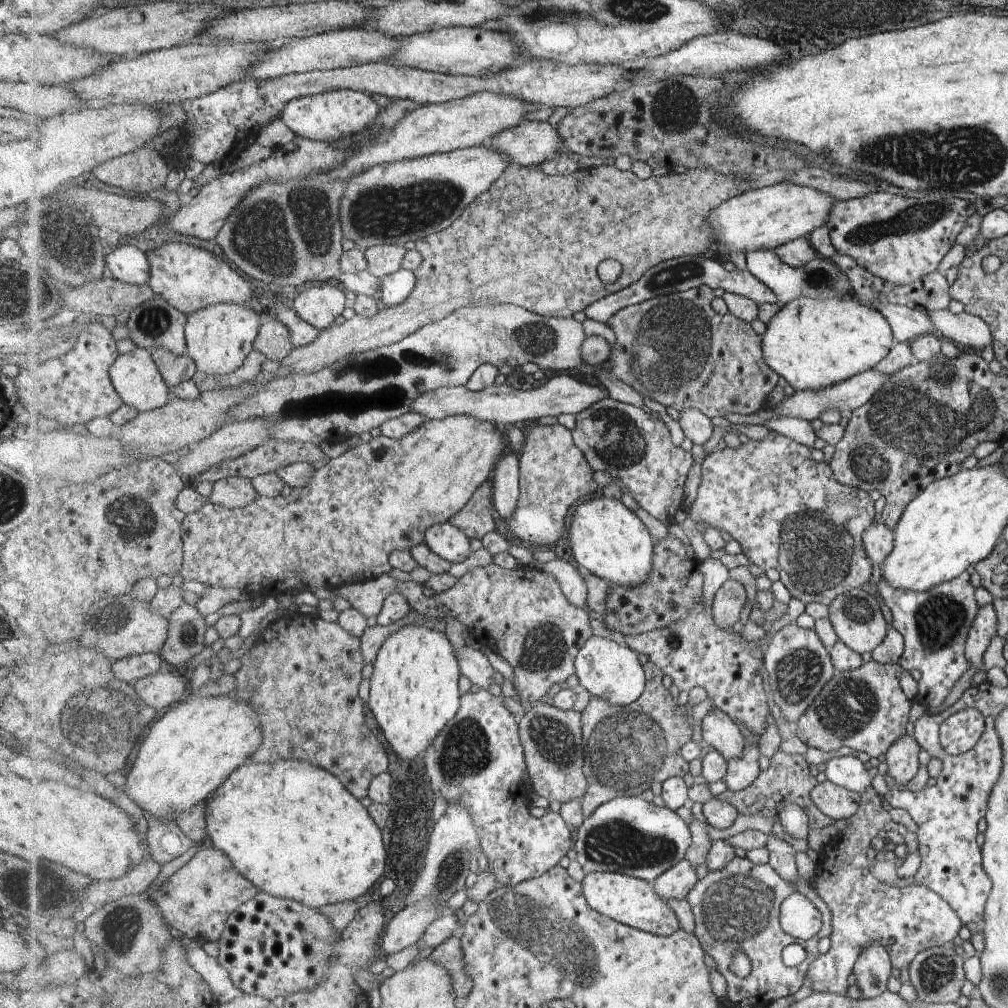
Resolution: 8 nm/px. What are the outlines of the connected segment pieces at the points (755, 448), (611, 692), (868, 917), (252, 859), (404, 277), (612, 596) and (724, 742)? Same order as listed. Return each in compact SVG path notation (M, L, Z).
M771 429L770 434L767 434L762 440L749 440L745 444L741 444L738 448L733 449L726 447L723 450L713 452L707 460L705 460L702 472L702 482L699 488L698 497L695 502L686 509L689 518L697 524L706 524L706 529L717 529L722 533L727 533L732 536L742 547L742 552L750 559L752 564L764 569L765 572L769 569L777 569L780 572L780 580L789 588L792 597L800 600L802 603L811 604L813 602L821 602L827 606L833 604L833 600L841 594L847 594L855 588L863 588L869 580L871 580L871 572L873 572L873 560L869 558L864 546L865 530L873 524L873 500L869 498L868 491L861 488L853 488L841 484L837 480L835 472L830 463L815 462L811 457L811 449L797 440L793 440L791 436L778 434L774 429Z
M593 635L577 657L576 676L580 684L578 689L588 690L592 696L601 696L617 706L633 704L645 692L647 678L644 665L639 662L639 656L631 648Z
M873 787L862 793L860 809L846 821L847 826L822 848L816 862L815 890L832 910L834 929L829 937L830 949L813 962L806 976L815 993L847 994L849 976L854 974L855 963L872 942L887 948L893 959L893 968L900 972L908 968L922 950L951 943L962 925L956 911L928 887L917 884L902 888L888 886L875 880L869 872L874 862L873 836L879 835L879 830L904 831L887 816L887 810L881 806Z
M297 758L271 764L245 763L207 800L208 843L225 851L233 864L261 891L303 902L309 908L357 900L382 880L387 842L368 807L327 768Z
M400 269L398 272L384 277L382 279L381 305L395 308L395 306L403 304L416 289L415 276L411 270Z
M673 535L655 540L653 570L649 578L633 588L612 584L607 596L607 610L600 621L611 632L620 632L623 636L663 630L675 622L683 622L697 602L703 600L703 574L699 571L701 560L694 552L691 544L685 545Z
M711 709L702 719L701 728L704 744L721 752L728 761L743 756L747 741L741 728L723 710Z

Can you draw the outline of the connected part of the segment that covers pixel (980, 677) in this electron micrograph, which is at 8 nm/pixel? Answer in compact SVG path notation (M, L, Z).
M987 604L987 606L981 606L980 610L977 610L972 626L968 630L968 636L964 642L964 657L968 664L975 668L975 674L971 678L971 686L986 680L986 672L981 660L984 658L989 642L995 637L996 624L996 611L992 604Z

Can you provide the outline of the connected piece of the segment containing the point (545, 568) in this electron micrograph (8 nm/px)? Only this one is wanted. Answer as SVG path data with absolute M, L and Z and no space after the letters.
M554 558L546 563L537 563L535 567L537 570L555 575L563 594L567 596L571 604L575 604L577 608L583 608L583 610L588 607L587 584L585 584L585 576L583 576L581 567L577 568L563 558Z

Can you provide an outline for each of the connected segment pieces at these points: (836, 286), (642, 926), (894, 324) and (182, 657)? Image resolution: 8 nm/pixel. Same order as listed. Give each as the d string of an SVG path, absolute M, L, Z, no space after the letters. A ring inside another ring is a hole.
M775 249L753 250L753 252L747 252L745 257L747 268L777 294L782 306L799 298L827 300L827 298L853 296L854 288L849 276L831 258L826 259L818 254L817 258L809 262L807 266L795 268L783 262Z
M599 871L586 875L581 883L589 906L605 916L633 928L664 937L671 936L681 929L677 914L671 910L668 902L657 894L654 882L619 872Z
M885 304L876 309L887 320L887 324L891 324L891 334L895 343L909 344L919 336L937 335L926 311L916 311L897 304Z
M187 603L169 618L169 638L160 653L172 669L188 666L191 658L206 647L205 618L195 605Z

